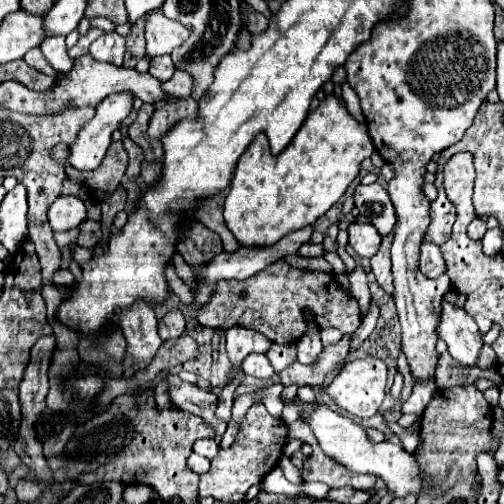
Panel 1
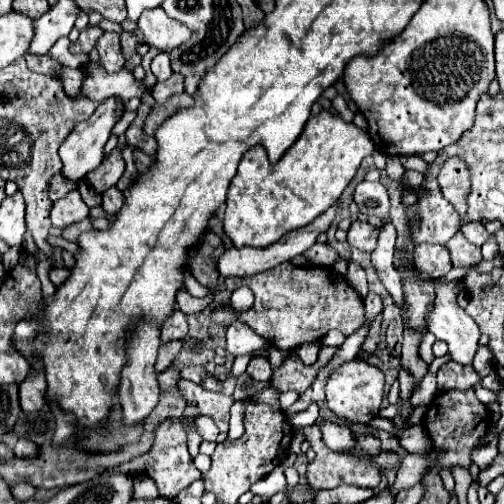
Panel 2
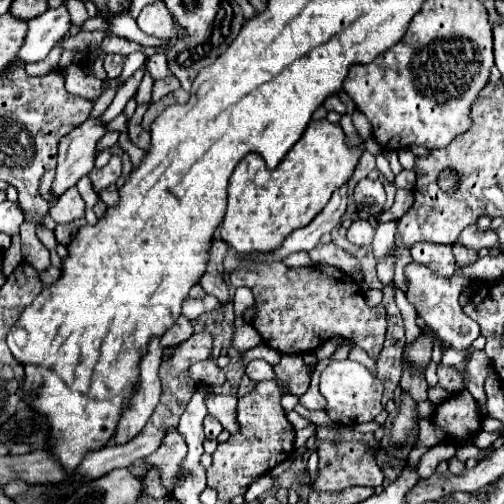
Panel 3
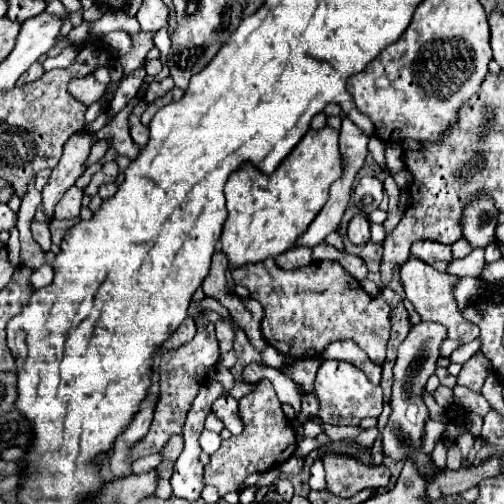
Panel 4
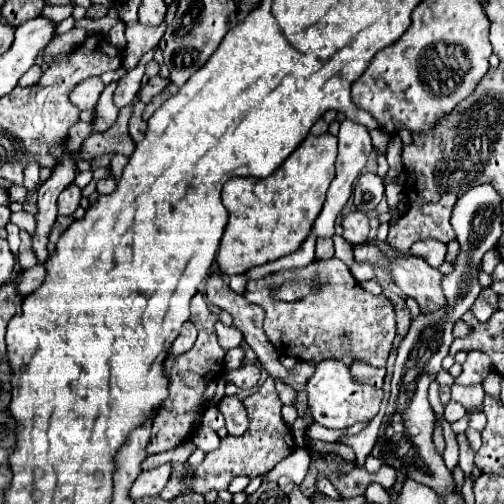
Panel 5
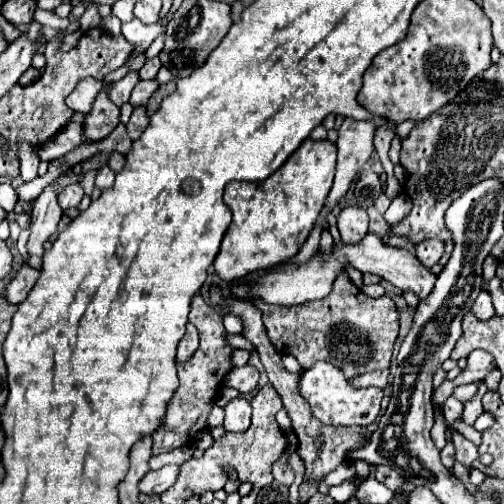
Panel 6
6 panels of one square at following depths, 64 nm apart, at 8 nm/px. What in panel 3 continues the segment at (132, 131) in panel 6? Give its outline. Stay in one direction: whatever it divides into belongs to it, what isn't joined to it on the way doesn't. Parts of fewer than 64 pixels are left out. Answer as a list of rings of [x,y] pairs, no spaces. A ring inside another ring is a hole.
[[[140,104],[140,106],[136,108],[136,112],[134,112],[134,116],[128,120],[128,136],[130,136],[130,140],[132,140],[136,146],[140,146],[142,150],[148,150],[148,146],[150,146],[150,140],[144,140],[144,132],[146,132],[146,130],[140,126],[146,108],[148,108],[148,104]]]

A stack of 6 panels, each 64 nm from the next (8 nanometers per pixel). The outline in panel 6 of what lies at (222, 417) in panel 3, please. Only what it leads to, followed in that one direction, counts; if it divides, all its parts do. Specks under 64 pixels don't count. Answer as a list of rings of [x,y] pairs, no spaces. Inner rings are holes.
[[[242,396],[234,398],[226,408],[226,418],[224,418],[224,428],[230,432],[244,432],[250,426],[250,416],[252,416],[252,406],[248,400]]]

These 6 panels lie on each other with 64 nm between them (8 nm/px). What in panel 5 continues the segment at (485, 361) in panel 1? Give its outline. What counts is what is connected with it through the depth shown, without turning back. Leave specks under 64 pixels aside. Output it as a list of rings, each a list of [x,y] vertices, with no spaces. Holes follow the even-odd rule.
[[[472,350],[468,352],[468,358],[462,364],[462,376],[458,376],[456,382],[480,384],[490,372],[492,372],[492,360],[484,352]]]

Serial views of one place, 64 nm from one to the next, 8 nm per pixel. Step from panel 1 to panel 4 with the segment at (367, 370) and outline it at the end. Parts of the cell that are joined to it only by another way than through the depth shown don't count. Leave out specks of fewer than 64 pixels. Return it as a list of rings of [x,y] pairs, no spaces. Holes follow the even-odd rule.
[[[324,358],[324,362],[318,368],[316,380],[314,380],[314,396],[320,402],[318,418],[324,424],[334,424],[334,426],[356,426],[360,420],[382,414],[382,388],[374,386],[362,370],[356,366],[344,362],[344,360],[334,360],[334,358]]]

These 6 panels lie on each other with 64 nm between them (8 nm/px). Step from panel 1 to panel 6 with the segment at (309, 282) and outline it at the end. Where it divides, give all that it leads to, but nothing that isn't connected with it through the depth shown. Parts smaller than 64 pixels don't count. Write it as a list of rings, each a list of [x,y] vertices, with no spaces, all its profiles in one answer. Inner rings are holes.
[[[346,272],[336,278],[332,292],[322,300],[300,306],[272,306],[262,300],[254,300],[254,304],[262,312],[272,346],[280,354],[292,354],[304,370],[314,362],[324,360],[336,364],[344,376],[352,380],[366,372],[390,368],[394,342],[400,330],[396,304],[388,296],[366,296],[348,280]]]

